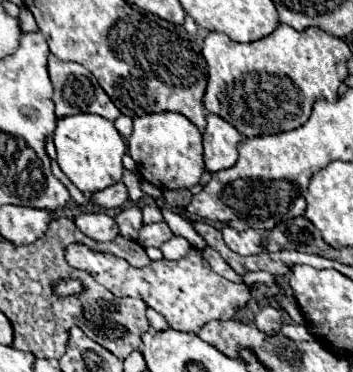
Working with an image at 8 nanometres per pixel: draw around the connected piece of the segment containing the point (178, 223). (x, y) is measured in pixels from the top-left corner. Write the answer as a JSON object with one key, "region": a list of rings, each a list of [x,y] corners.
{"region":[[[162,208],[162,214],[164,214],[164,218],[166,218],[166,224],[170,226],[170,230],[172,230],[176,236],[186,238],[186,240],[188,240],[194,248],[198,248],[198,250],[204,250],[204,248],[206,248],[206,240],[194,230],[194,226],[192,226],[188,220],[184,220],[182,216],[178,216],[178,214],[174,214],[174,212],[166,210],[166,208]]]}

